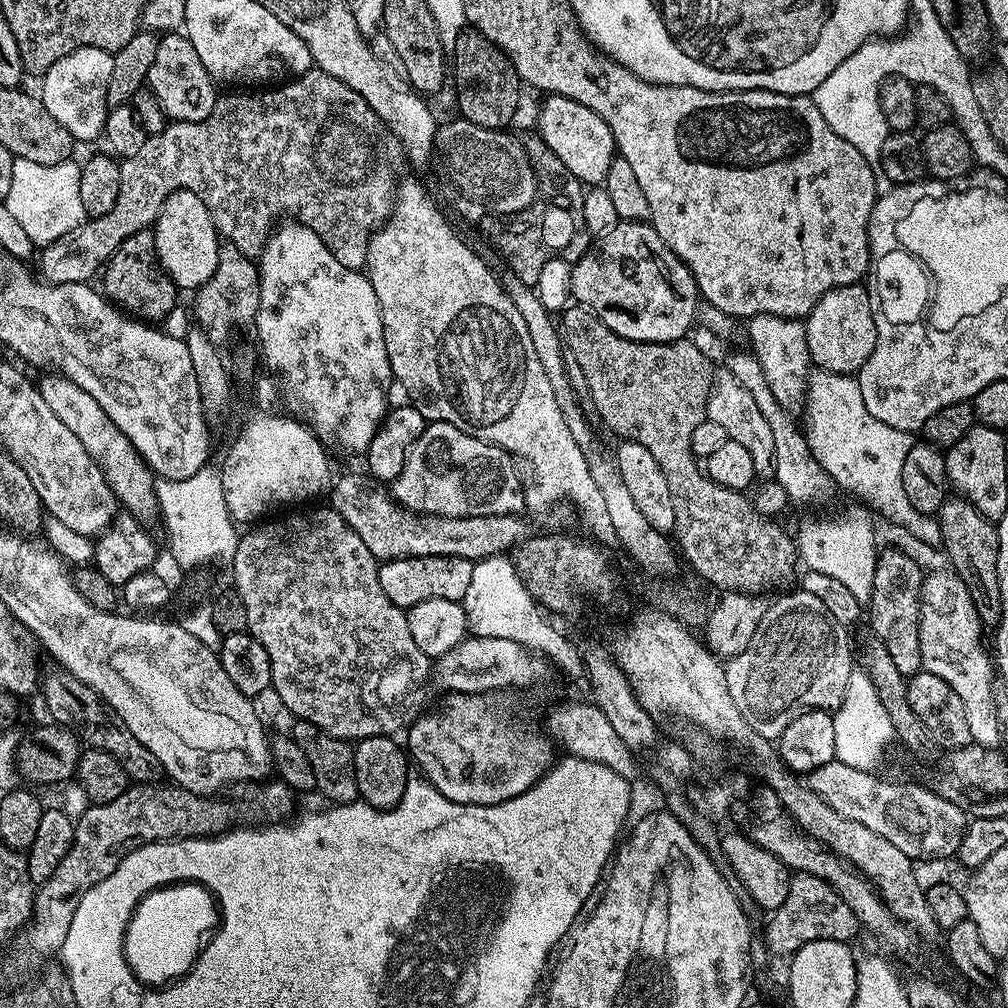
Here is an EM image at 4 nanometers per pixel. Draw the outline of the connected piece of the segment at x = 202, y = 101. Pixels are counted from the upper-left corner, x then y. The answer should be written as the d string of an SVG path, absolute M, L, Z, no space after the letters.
M184 34L160 36L158 54L154 54L146 87L154 94L154 98L158 98L162 110L172 122L202 122L212 113L218 99L217 82L202 66L197 51Z

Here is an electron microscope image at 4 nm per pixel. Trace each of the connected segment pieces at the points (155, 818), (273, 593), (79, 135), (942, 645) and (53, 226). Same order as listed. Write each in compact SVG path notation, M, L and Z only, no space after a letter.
M279 778L241 784L233 787L231 792L232 800L223 800L223 795L199 796L171 782L133 783L111 802L92 804L75 821L72 845L66 850L62 862L58 862L50 878L35 889L32 917L6 945L5 970L12 976L35 977L45 967L43 964L59 953L80 895L102 882L102 878L116 869L120 859L134 849L144 844L156 844L159 840L214 836L241 822L280 822L291 810L294 797L292 787Z
M331 506L312 508L309 512L300 512L297 516L286 517L285 520L271 520L249 527L252 529L245 536L244 533L240 536L236 542L236 553L230 561L233 580L231 583L246 606L247 631L255 640L262 642L266 654L270 656L271 691L276 691L277 698L293 712L296 720L310 722L339 740L355 742L371 736L392 736L400 731L403 733L429 707L428 688L424 683L433 675L434 664L425 652L418 650L418 642L414 642L414 634L410 634L407 611L394 606L394 602L386 598L386 590L382 590L380 564L376 556L370 554L366 542L362 542L362 538L354 534L354 530L342 518L342 514L338 514Z
M79 48L66 54L66 58L58 58L58 62L54 62L39 81L40 101L56 121L70 130L73 141L100 140L105 135L104 127L110 111L108 87L114 74L112 57L113 53L101 48Z
M945 568L932 573L929 571L920 587L918 642L922 646L922 668L942 678L942 682L946 682L954 694L962 698L962 710L966 710L966 726L970 726L972 743L987 748L1000 748L1002 741L996 709L998 691L992 685L994 660L989 649L988 652L984 649L980 612L960 577L963 575Z
M69 158L54 166L42 166L42 162L18 159L14 162L10 194L6 194L2 202L22 225L22 230L26 230L33 245L53 244L58 238L80 227L86 219L80 197L81 165L74 161Z

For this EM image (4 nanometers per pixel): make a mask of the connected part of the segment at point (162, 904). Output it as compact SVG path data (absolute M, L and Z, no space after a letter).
M179 881L156 888L145 895L129 915L125 925L124 959L136 979L145 986L164 986L179 981L195 963L204 937L213 931L218 921L215 896L203 884Z

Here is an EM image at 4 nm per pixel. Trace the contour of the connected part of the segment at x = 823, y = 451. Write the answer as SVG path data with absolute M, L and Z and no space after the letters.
M809 371L803 416L804 441L833 485L846 488L865 500L890 523L905 528L918 543L941 543L939 519L923 516L914 510L910 498L906 498L906 490L902 490L902 466L906 463L906 454L910 454L912 449L913 433L894 430L894 426L878 422L878 418L866 410L866 402L862 402L860 382L855 375Z

